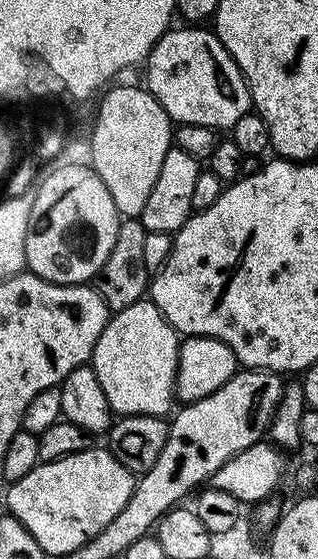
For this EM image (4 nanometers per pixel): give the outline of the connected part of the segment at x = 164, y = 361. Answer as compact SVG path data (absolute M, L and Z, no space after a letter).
M143 297L136 305L128 305L128 309L115 311L106 320L106 328L94 346L92 366L96 377L100 377L100 386L104 389L104 397L108 397L108 405L115 416L124 415L161 415L171 414L170 406L176 403L176 384L178 381L178 344L180 336L174 326L168 322L151 303Z

